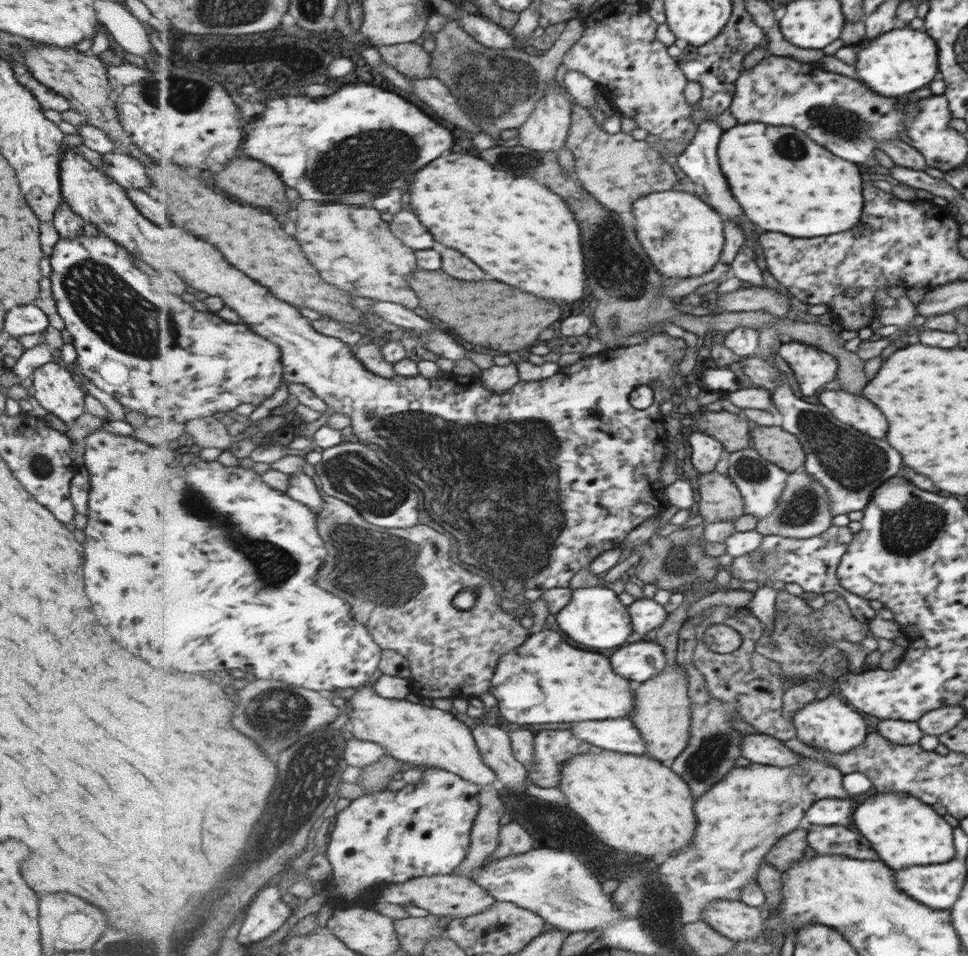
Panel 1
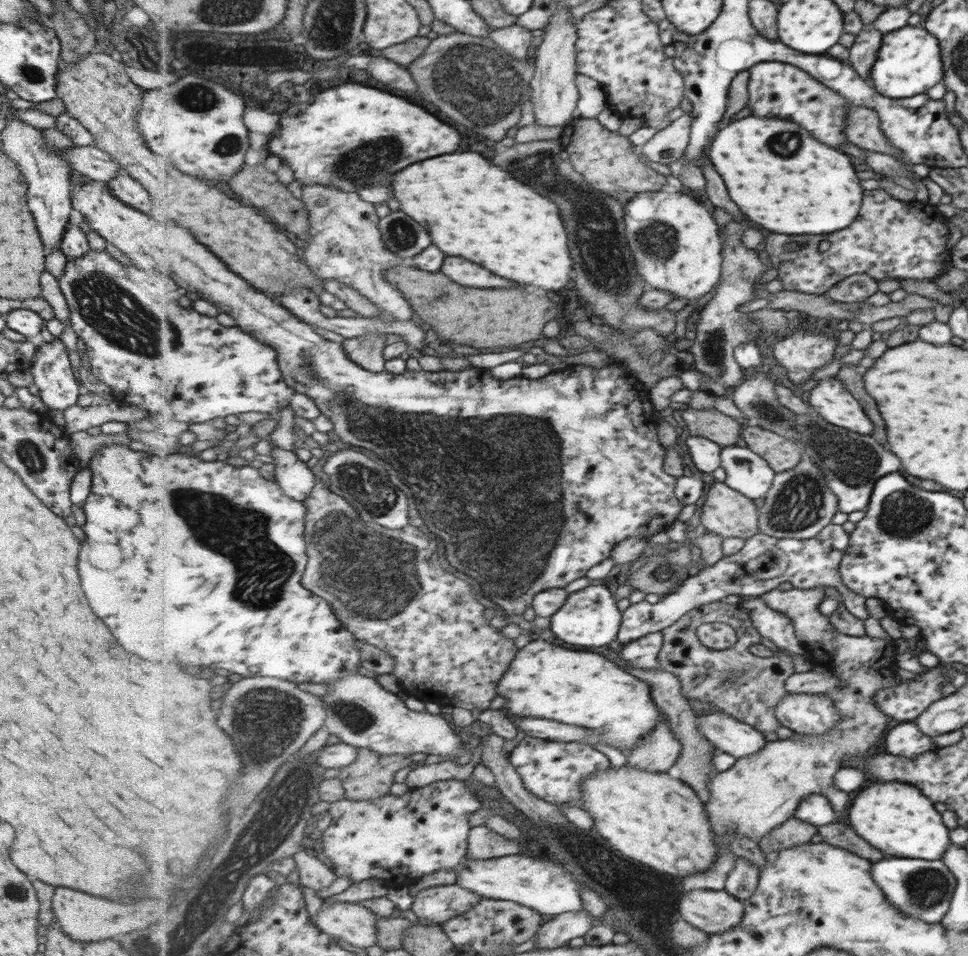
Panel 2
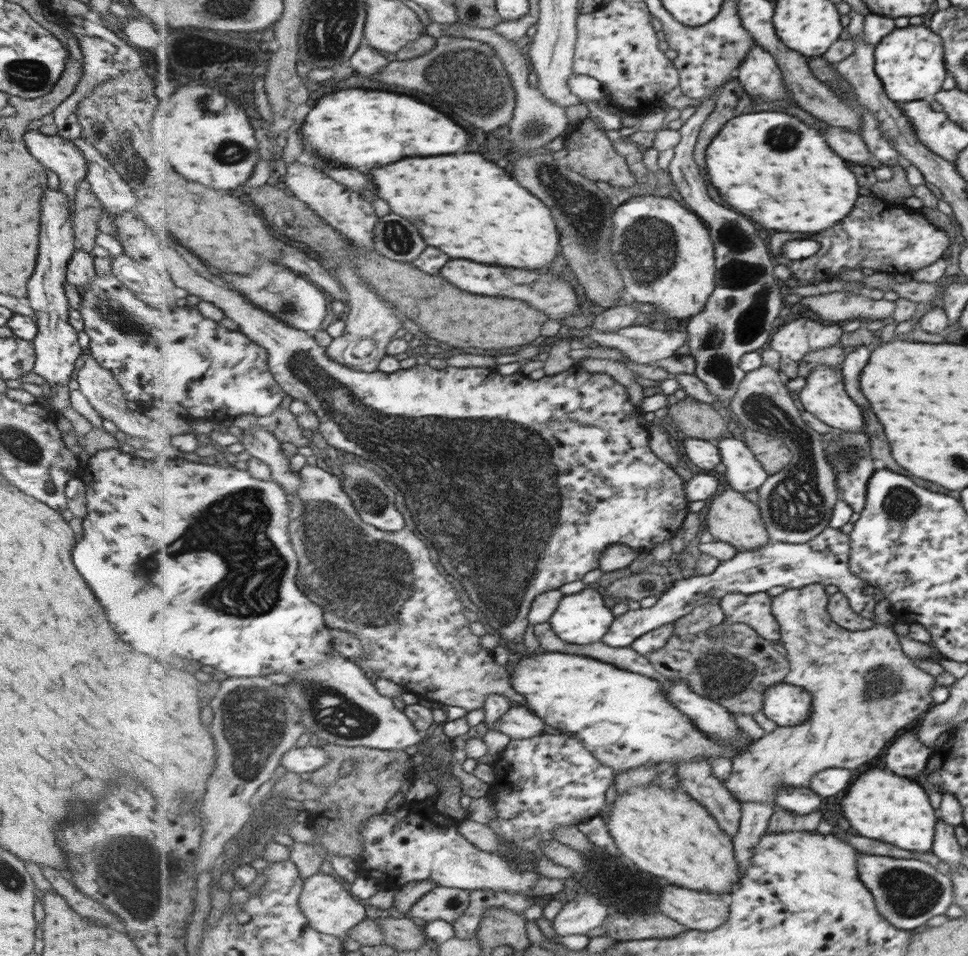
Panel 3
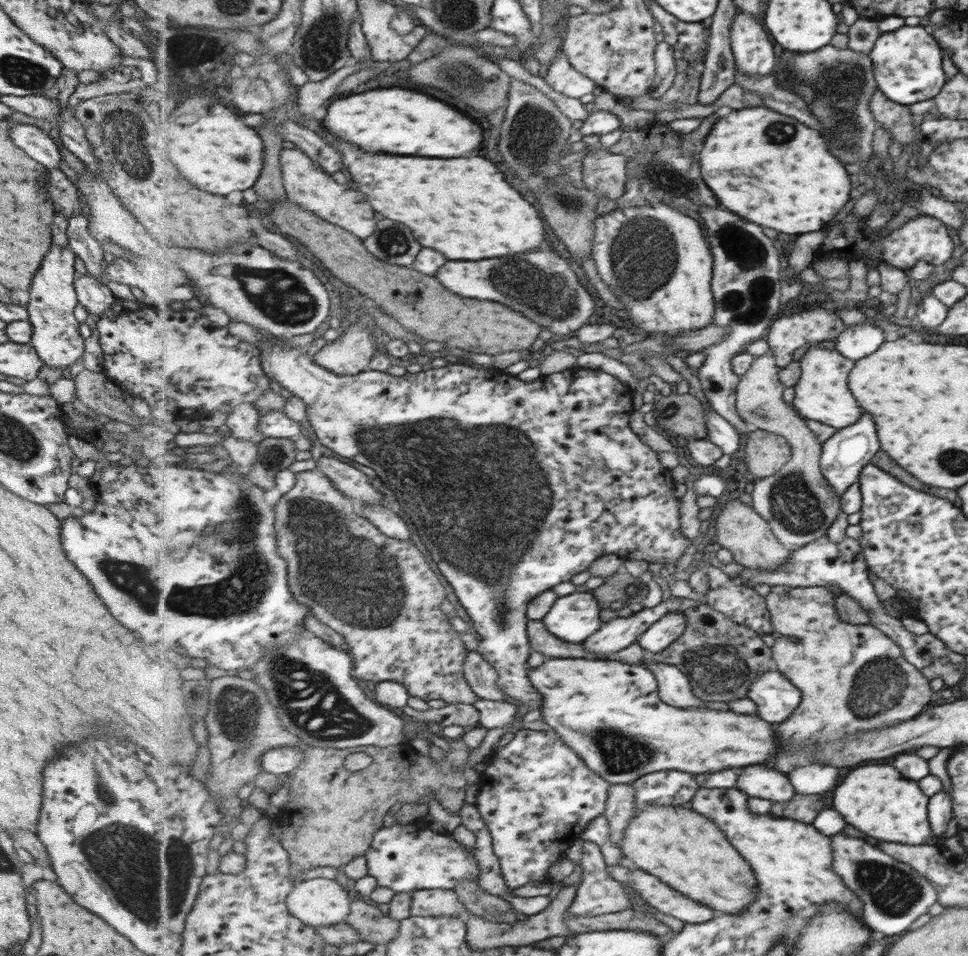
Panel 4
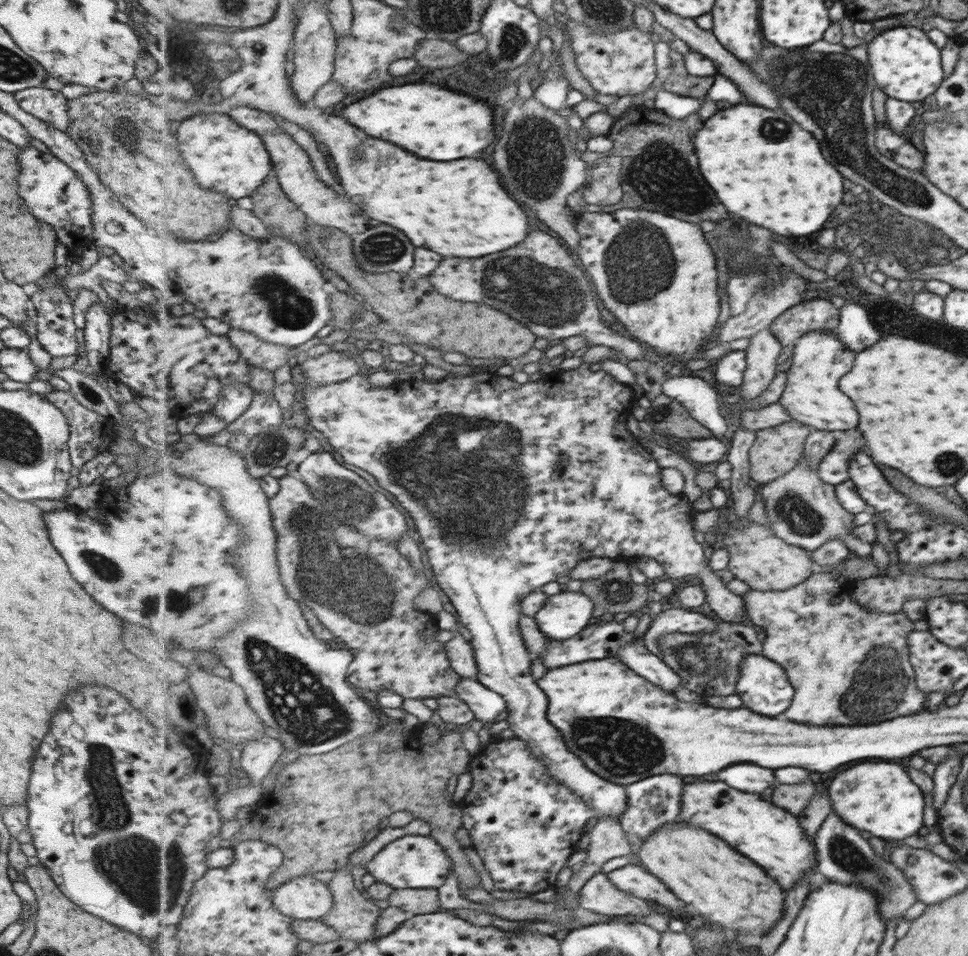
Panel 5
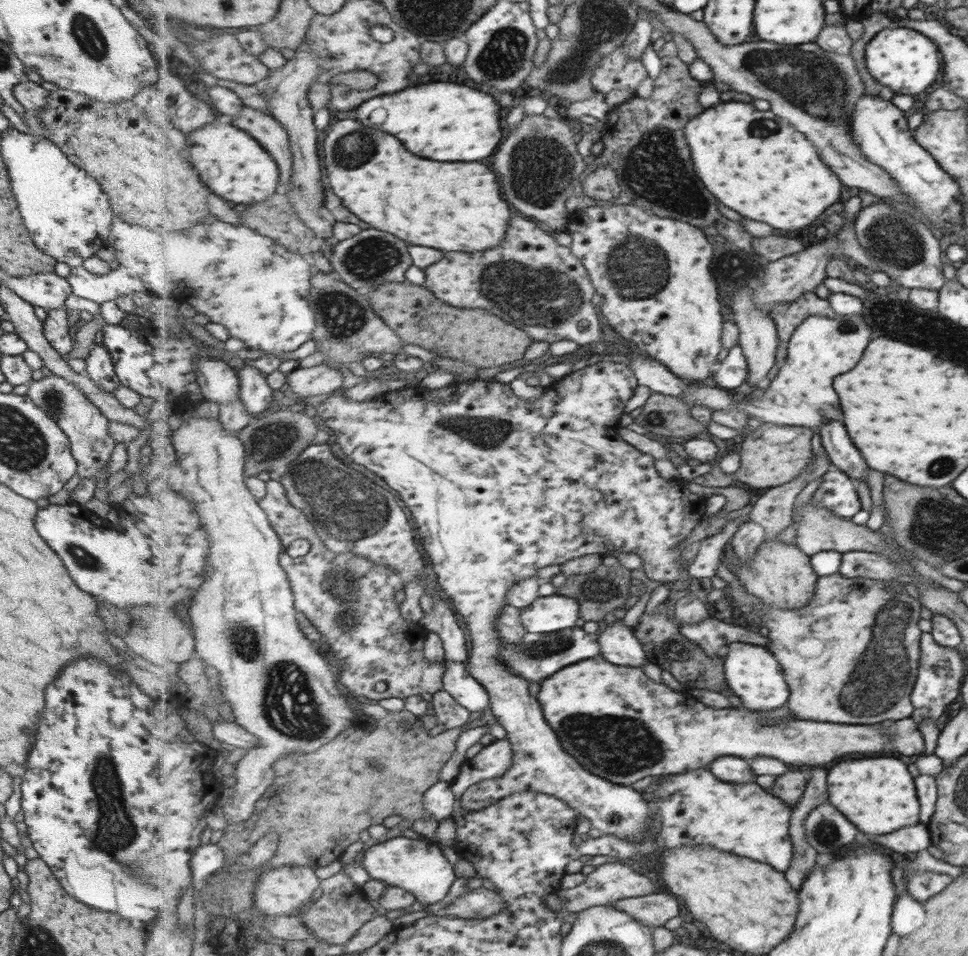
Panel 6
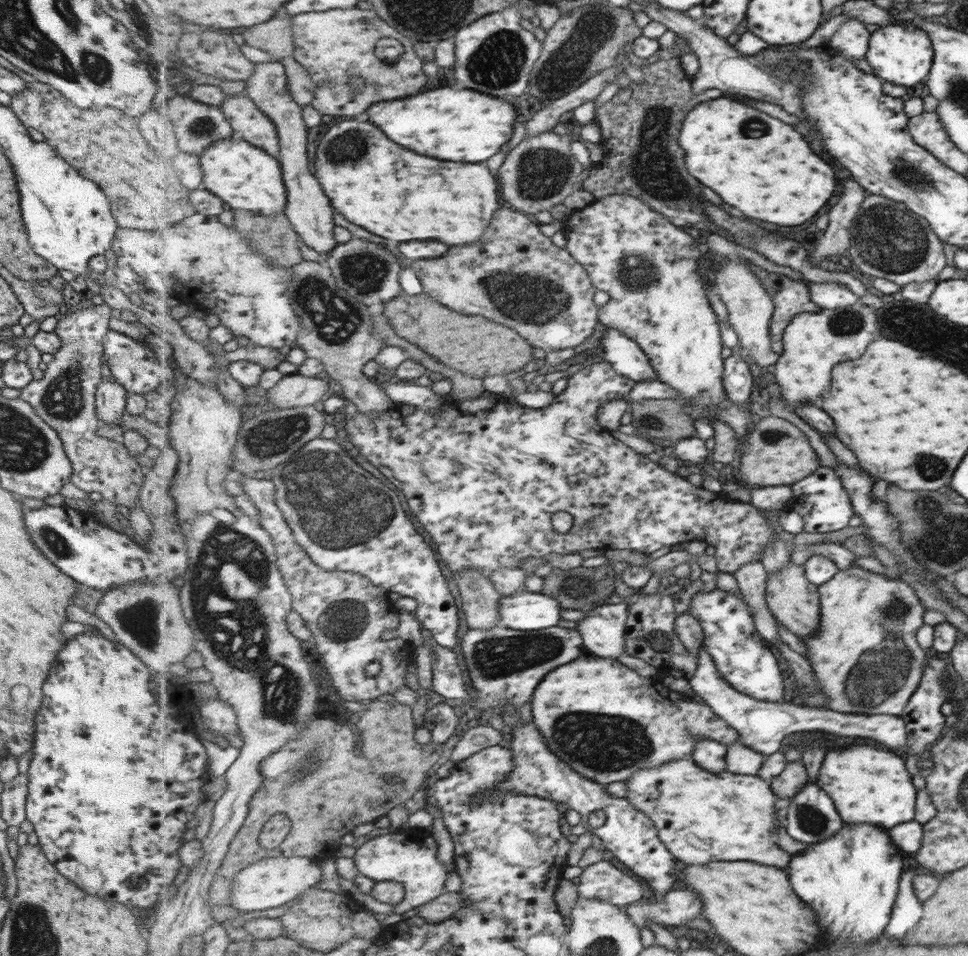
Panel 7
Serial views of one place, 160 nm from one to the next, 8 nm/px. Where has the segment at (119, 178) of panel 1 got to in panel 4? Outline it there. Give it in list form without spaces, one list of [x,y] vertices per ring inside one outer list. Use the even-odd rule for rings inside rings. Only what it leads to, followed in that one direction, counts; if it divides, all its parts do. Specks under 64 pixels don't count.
[[[15,123],[10,126],[8,136],[33,161],[46,169],[59,169],[58,160],[61,157],[57,145],[45,131],[33,125]],[[79,212],[67,219],[67,244],[71,252],[83,261],[88,274],[93,278],[104,280],[106,276],[101,275],[103,264],[101,244],[90,235],[87,223],[86,218]]]

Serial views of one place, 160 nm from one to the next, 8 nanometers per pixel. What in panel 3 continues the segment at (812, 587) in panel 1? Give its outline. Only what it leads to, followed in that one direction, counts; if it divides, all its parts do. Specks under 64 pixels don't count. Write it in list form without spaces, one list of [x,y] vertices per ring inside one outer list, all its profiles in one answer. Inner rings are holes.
[[[827,526],[819,536],[805,544],[789,544],[788,542],[771,540],[761,548],[738,551],[735,558],[721,561],[717,570],[707,576],[695,573],[689,578],[675,582],[673,587],[659,597],[653,606],[628,610],[619,615],[611,625],[611,632],[607,632],[602,641],[615,648],[631,647],[639,637],[654,631],[656,628],[675,623],[704,602],[718,602],[723,596],[727,596],[731,592],[747,595],[767,592],[775,586],[783,586],[786,589],[801,589],[811,584],[823,584],[823,587],[831,584],[846,597],[850,607],[859,616],[865,617],[869,621],[874,617],[876,601],[873,596],[867,596],[863,592],[867,583],[857,578],[848,567],[849,547],[848,535],[841,533],[839,529]]]

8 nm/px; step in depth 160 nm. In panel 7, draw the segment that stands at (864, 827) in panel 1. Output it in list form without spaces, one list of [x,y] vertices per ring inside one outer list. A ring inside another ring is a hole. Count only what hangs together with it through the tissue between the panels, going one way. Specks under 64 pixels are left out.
[[[845,746],[845,748],[833,748],[823,758],[823,768],[819,772],[819,782],[831,796],[835,796],[835,808],[839,808],[839,816],[843,816],[843,822],[869,822],[881,828],[891,828],[895,824],[914,821],[915,788],[911,786],[909,774],[903,766],[903,760],[893,756],[891,752],[883,752],[873,746]]]

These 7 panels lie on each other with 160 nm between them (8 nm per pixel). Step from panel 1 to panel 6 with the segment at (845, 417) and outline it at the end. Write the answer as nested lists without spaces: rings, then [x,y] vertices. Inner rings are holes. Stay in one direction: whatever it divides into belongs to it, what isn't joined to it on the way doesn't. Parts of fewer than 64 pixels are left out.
[[[861,314],[855,316],[839,316],[827,318],[825,316],[811,316],[807,318],[801,326],[797,327],[793,337],[791,338],[787,358],[783,363],[779,364],[778,374],[768,383],[766,393],[761,398],[752,401],[735,400],[728,390],[720,389],[714,384],[697,384],[695,388],[691,388],[690,393],[684,398],[686,402],[694,402],[706,406],[713,411],[731,410],[732,408],[740,408],[747,413],[748,418],[758,418],[763,423],[773,423],[778,425],[789,425],[793,428],[812,427],[818,430],[819,426],[827,420],[839,420],[841,422],[841,414],[839,414],[839,404],[837,404],[837,396],[831,388],[831,380],[837,374],[843,374],[847,370],[851,370],[855,366],[855,362],[859,360],[863,348],[869,342],[869,328],[862,319]]]

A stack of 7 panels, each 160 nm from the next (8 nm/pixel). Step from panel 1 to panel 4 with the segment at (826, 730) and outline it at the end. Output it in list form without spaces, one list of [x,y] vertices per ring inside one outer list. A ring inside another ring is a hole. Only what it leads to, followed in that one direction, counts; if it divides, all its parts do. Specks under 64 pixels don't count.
[[[773,668],[754,680],[747,697],[756,704],[757,714],[776,727],[794,714],[803,693],[784,672]]]

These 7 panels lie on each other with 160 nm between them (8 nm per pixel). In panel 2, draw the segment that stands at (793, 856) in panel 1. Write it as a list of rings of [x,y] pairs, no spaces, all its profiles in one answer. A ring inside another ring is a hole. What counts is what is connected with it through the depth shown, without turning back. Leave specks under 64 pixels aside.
[[[795,817],[781,824],[779,828],[775,828],[773,832],[767,833],[767,836],[761,838],[759,844],[761,850],[768,855],[771,852],[781,852],[781,850],[789,850],[809,843],[809,840],[815,838],[815,834],[818,834],[817,826]]]

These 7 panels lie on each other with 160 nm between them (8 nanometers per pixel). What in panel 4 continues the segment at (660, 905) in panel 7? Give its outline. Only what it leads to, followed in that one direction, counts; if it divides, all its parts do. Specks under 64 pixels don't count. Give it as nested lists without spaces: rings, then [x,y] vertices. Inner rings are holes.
[[[585,841],[583,843],[581,864],[583,867],[581,883],[576,899],[569,908],[569,913],[588,917],[623,912],[633,908],[631,898],[627,894],[627,890],[623,888],[621,881],[615,880],[615,877],[609,874],[607,864],[605,864],[603,854],[601,854],[601,848],[597,846],[596,842]]]

